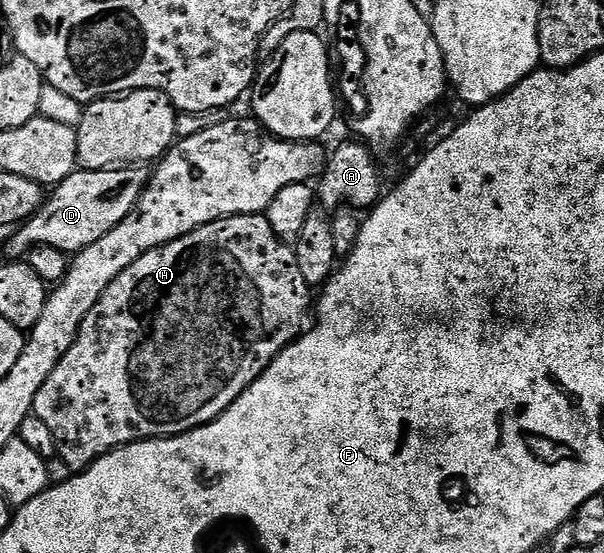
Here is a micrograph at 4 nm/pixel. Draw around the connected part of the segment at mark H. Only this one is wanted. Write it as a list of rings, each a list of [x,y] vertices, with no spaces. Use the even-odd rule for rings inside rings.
[[[266,213],[235,214],[232,218],[219,218],[216,222],[205,224],[169,244],[145,252],[141,260],[133,260],[133,264],[129,264],[129,268],[125,268],[121,276],[111,281],[101,300],[93,304],[93,312],[89,312],[89,316],[85,316],[79,326],[79,335],[77,340],[73,340],[73,348],[69,348],[69,352],[61,356],[49,380],[41,384],[33,414],[52,432],[57,458],[63,461],[71,472],[88,470],[98,458],[104,458],[110,450],[117,450],[130,442],[141,442],[145,438],[172,438],[195,430],[224,414],[235,403],[237,396],[241,396],[241,392],[249,389],[265,372],[265,368],[269,368],[271,361],[303,333],[303,321],[306,318],[308,321],[312,306],[313,290],[308,286],[305,276],[301,276],[301,268],[297,268],[294,249],[280,240],[277,232],[273,232],[273,224],[269,224]]]

